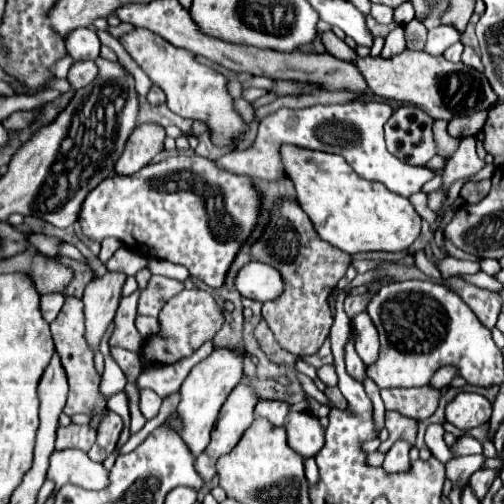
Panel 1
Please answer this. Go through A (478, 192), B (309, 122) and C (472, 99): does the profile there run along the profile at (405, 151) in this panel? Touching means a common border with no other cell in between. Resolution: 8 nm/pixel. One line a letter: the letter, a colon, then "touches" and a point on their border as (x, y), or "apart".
A: apart
B: touches (392, 153)
C: touches (419, 108)

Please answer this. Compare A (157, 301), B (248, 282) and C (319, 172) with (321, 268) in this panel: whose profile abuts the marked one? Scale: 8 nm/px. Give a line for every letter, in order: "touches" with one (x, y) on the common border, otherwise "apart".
A: apart
B: touches (280, 275)
C: touches (318, 234)

